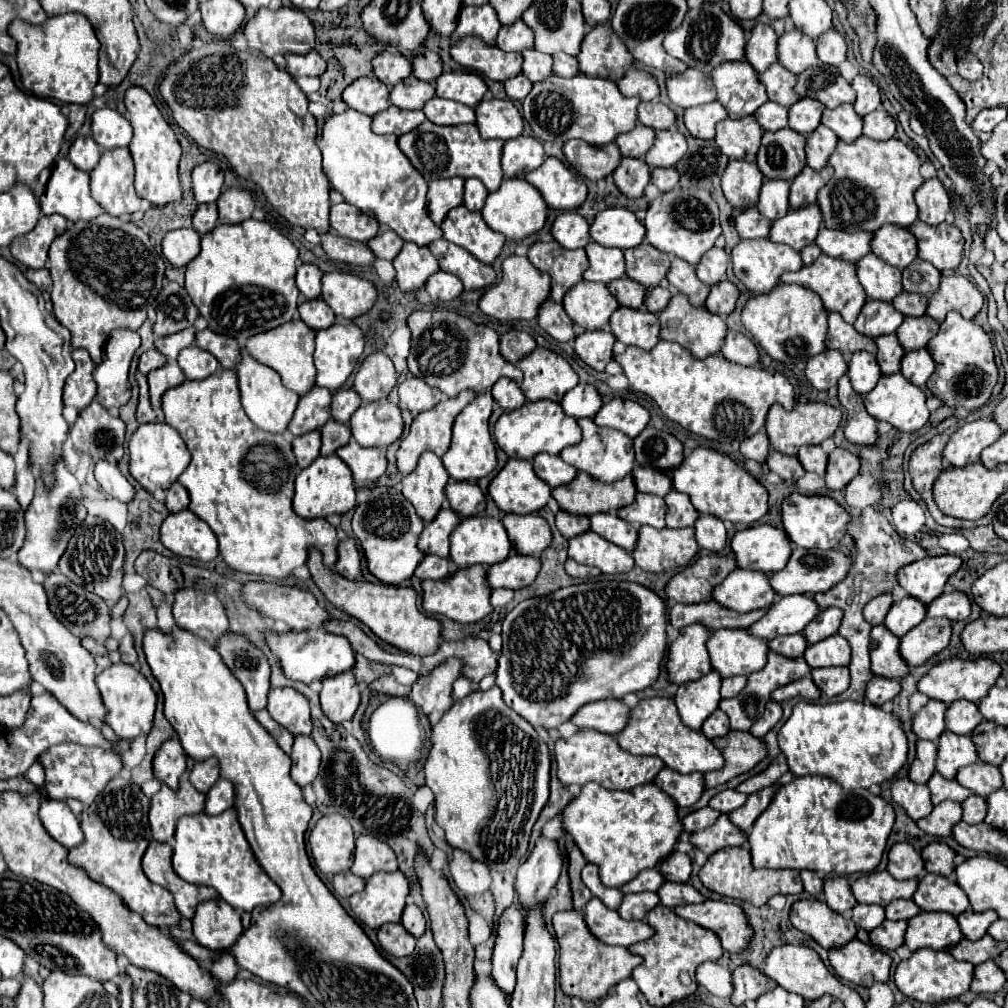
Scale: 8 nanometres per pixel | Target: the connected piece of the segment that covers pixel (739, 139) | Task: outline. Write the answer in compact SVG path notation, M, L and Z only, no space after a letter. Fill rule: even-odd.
M755 117L745 119L725 119L717 123L717 147L729 159L755 161L761 143L763 129Z

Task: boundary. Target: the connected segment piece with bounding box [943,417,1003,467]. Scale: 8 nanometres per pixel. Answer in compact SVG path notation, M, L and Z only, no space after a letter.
M993 417L965 423L951 435L943 457L949 465L955 467L977 463L981 459L981 451L991 443L995 443L1001 435L1003 431Z

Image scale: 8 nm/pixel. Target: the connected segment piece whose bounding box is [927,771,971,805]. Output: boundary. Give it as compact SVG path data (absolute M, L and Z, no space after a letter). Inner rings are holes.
M937 771L933 773L933 777L929 779L927 787L931 789L931 799L935 805L939 805L945 799L953 799L953 801L965 801L971 791L965 789L963 785L959 785L955 779L945 779L941 777Z

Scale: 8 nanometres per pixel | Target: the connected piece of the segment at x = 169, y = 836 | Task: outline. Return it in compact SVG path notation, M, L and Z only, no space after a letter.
M187 773L181 777L179 791L173 791L163 783L161 789L151 797L149 825L153 831L153 839L159 843L173 841L177 819L201 813L203 807L205 807L205 795L197 793L189 785Z

